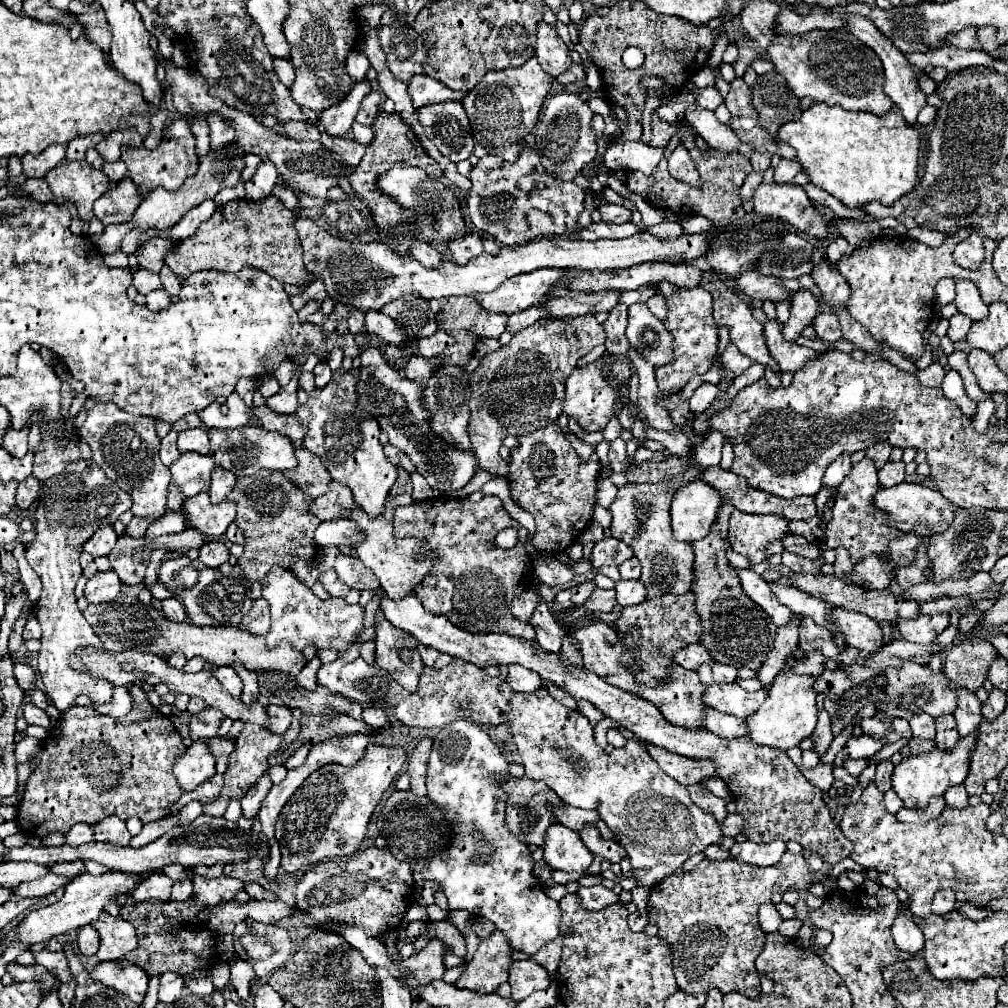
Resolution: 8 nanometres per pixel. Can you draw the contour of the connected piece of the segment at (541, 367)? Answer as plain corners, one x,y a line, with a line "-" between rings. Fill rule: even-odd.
594,314
570,317
568,323
562,319
540,318
532,326
516,332
510,344
480,360
480,366
470,376
472,394
468,402
468,434
480,470
508,480
508,464
498,454
502,440
510,434
532,434
556,422
562,414
566,378
578,358
588,354
594,346
604,344
604,338
604,328

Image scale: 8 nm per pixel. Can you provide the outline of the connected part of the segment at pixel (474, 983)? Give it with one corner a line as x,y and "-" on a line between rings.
496,930
492,936
480,942
478,952
468,962
464,976
456,980
456,986
478,990
482,994
496,992
498,986
508,980
508,966
512,962
510,952
510,944

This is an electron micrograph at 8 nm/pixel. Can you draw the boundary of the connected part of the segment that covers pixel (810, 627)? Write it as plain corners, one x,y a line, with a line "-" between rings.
804,618
800,624
800,648
808,652
822,652
826,658
836,660
838,648
834,646
834,640
830,638
830,632
824,626
818,626
812,618

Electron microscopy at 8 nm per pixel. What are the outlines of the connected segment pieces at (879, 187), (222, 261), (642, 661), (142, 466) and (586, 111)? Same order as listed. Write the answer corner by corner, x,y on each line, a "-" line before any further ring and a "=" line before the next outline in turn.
814,104
804,110
798,122
780,126
776,142
790,144
810,182
836,196
848,208
860,208
874,200
890,206
916,186
918,128
902,122
898,106
892,106
884,116
874,116
870,112
848,112
842,106
=
268,196
258,202
254,200
232,200
220,206
210,220
202,222
194,236
174,246
172,254
166,256
170,270
182,278
198,270
222,270
240,272
244,266
254,266
268,272
272,278
286,284
314,282
314,276
302,266
302,248
298,248
298,234
294,230
296,214
=
664,594
654,600
646,600
636,606
622,608
620,618
616,620
616,632
622,642
620,662
634,670
634,678
644,686
658,686
670,676
670,666
674,664
674,654
692,642
702,640
702,620
694,606
694,594
674,596
=
96,404
92,410
88,410
86,422
80,428
80,436
90,444
98,466
108,478
118,482
118,486
132,496
134,516
166,514
166,488
170,484
170,470
158,456
160,438
156,436
154,424
156,422
150,422
150,418
118,410
114,404
=
560,92
550,96
548,104
544,106
538,124
534,126
534,136
536,136
536,154
540,156
540,164
544,168
544,172
552,174
554,178
560,180
574,180
574,176
596,158
596,150
598,150
598,138
596,132
592,130
590,122
592,122
594,112
590,110
588,102
584,102
578,94
568,94
568,92

